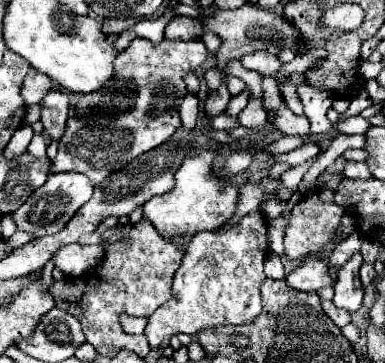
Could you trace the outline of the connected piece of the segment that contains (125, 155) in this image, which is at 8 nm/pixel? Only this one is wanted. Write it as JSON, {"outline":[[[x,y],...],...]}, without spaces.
{"outline":[[[134,39],[114,61],[114,77],[126,79],[128,87],[138,93],[134,107],[118,117],[96,115],[94,119],[72,117],[66,123],[66,133],[58,143],[58,155],[50,165],[50,173],[84,173],[92,185],[100,185],[112,171],[122,169],[138,155],[168,141],[174,131],[182,125],[178,117],[180,99],[186,95],[184,73],[194,71],[206,59],[208,49],[202,39],[198,41],[170,41],[164,39],[160,45],[152,45],[148,39]]]}

